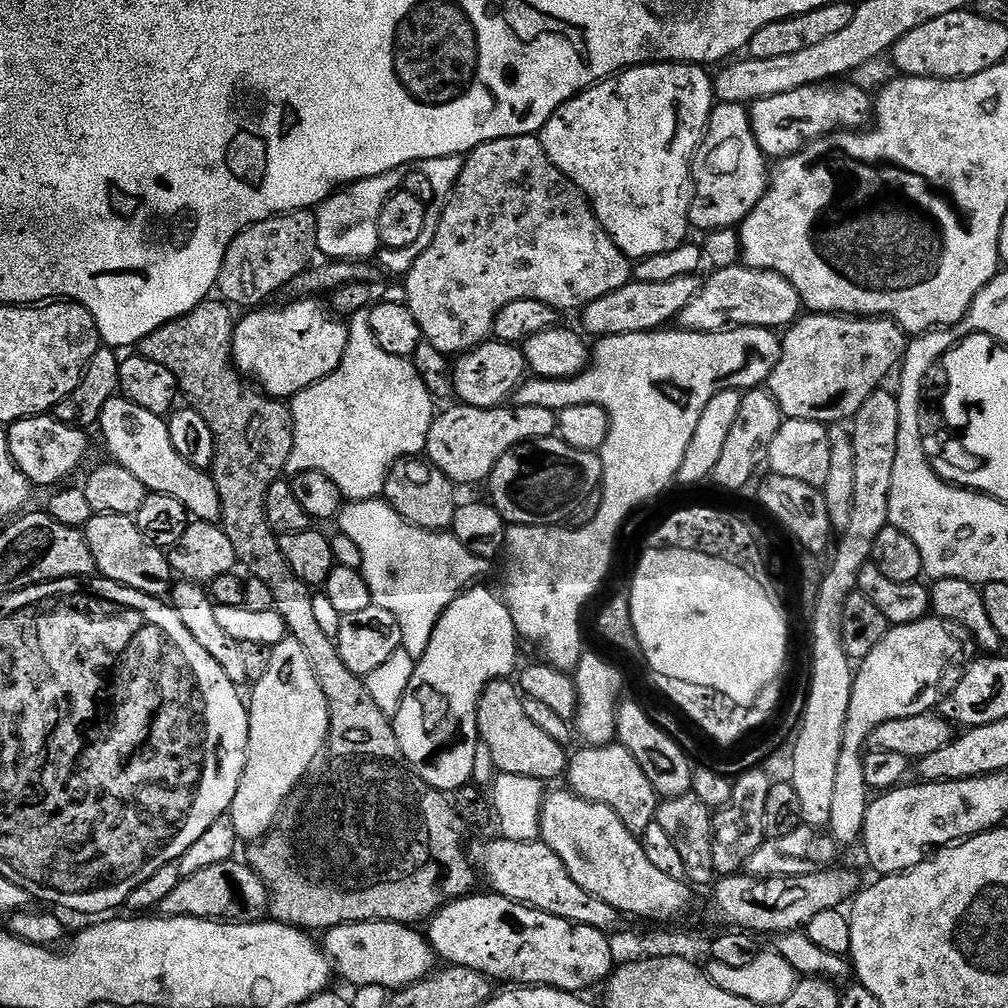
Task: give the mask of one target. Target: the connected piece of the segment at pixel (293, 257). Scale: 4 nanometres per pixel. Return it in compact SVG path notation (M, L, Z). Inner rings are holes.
M315 211L286 212L253 224L232 241L228 253L224 255L218 281L219 295L232 306L263 305L267 296L274 295L279 288L286 287L292 279L293 283L307 272L312 264L312 255L315 257L317 252Z

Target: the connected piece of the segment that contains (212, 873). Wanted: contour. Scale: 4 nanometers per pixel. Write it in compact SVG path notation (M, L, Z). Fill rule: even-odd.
M233 858L218 862L218 866L209 866L207 870L198 870L198 874L183 877L178 886L166 898L162 898L158 912L161 916L193 916L203 920L223 920L225 922L255 922L263 920L270 912L270 897L264 879L247 862Z

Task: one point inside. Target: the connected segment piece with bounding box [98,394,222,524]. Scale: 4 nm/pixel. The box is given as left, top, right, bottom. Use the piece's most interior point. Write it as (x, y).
(139, 440)

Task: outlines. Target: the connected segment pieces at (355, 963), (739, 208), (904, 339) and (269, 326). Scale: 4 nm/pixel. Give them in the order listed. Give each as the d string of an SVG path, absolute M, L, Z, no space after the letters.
M371 920L361 924L340 924L323 933L324 955L332 961L337 977L349 980L356 988L382 986L399 990L424 979L437 967L438 957L423 931L406 924Z
M717 103L713 107L708 130L704 133L704 140L692 161L692 183L694 191L688 219L693 229L701 228L701 233L707 234L719 228L736 228L743 224L744 219L754 210L754 206L758 206L758 202L768 191L770 160L754 138L752 120L745 105Z
M804 314L792 323L792 325L783 333L782 347L780 349L780 361L778 366L774 368L768 379L766 389L772 396L774 402L777 403L784 418L790 420L809 420L810 422L818 422L819 424L844 424L851 421L857 414L858 410L862 410L862 402L866 402L866 398L870 398L870 394L874 394L881 387L880 384L888 375L895 373L901 367L904 354L910 347L909 333L894 320L889 320L883 316L846 316L843 314Z
M306 298L297 304L288 304L279 312L276 308L260 306L249 316L239 317L236 320L236 329L232 339L232 363L236 371L249 381L255 382L273 400L281 402L291 401L294 396L316 384L319 380L326 379L343 360L346 354L349 325L334 314L331 307L319 304L316 298Z

